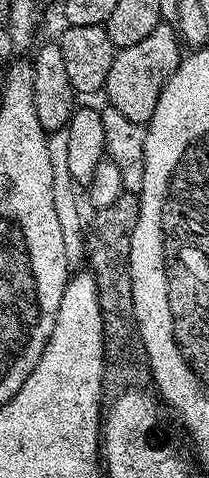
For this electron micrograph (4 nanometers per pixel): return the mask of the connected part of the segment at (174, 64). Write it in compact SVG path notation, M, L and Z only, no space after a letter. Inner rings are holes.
M160 25L145 37L145 41L137 41L137 45L120 47L113 57L113 65L109 65L109 77L105 88L106 102L117 113L129 117L134 123L146 123L153 117L153 109L157 109L157 97L161 97L161 89L167 78L179 67L181 58L181 39L176 28L171 25Z

